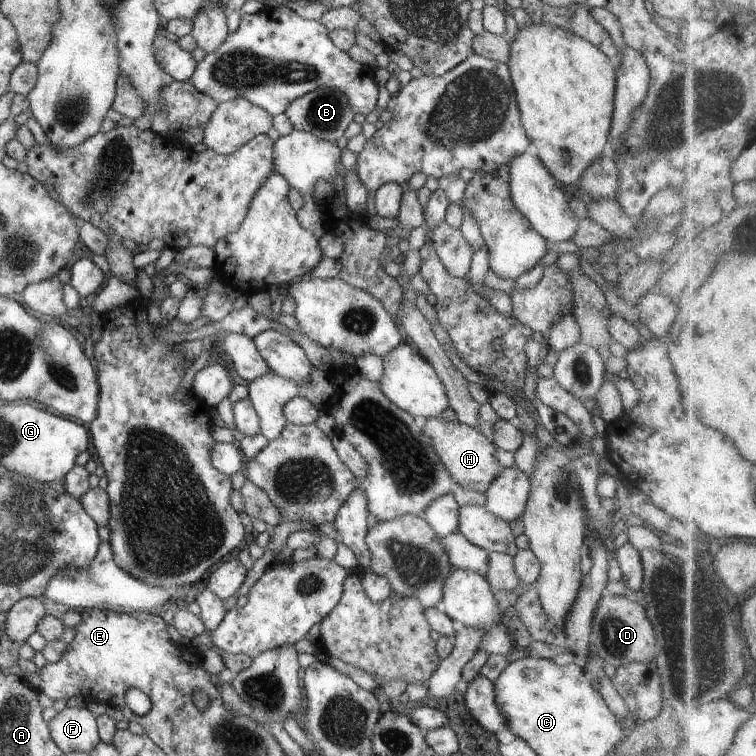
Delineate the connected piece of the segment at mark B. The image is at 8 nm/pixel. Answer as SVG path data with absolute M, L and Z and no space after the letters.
M323 87L304 94L285 110L296 131L336 143L352 122L354 113L344 92Z

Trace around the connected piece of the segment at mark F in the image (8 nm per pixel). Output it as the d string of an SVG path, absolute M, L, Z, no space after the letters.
M79 707L62 709L48 723L51 739L62 752L88 753L102 741L92 712Z

